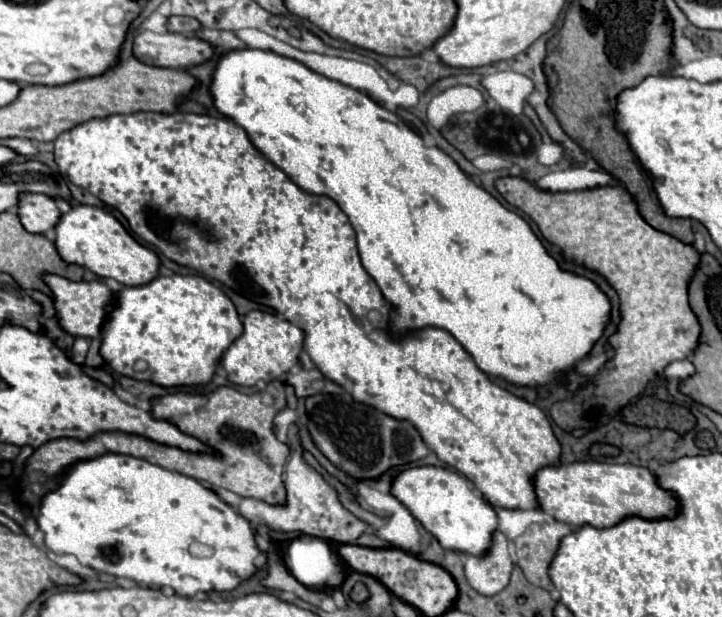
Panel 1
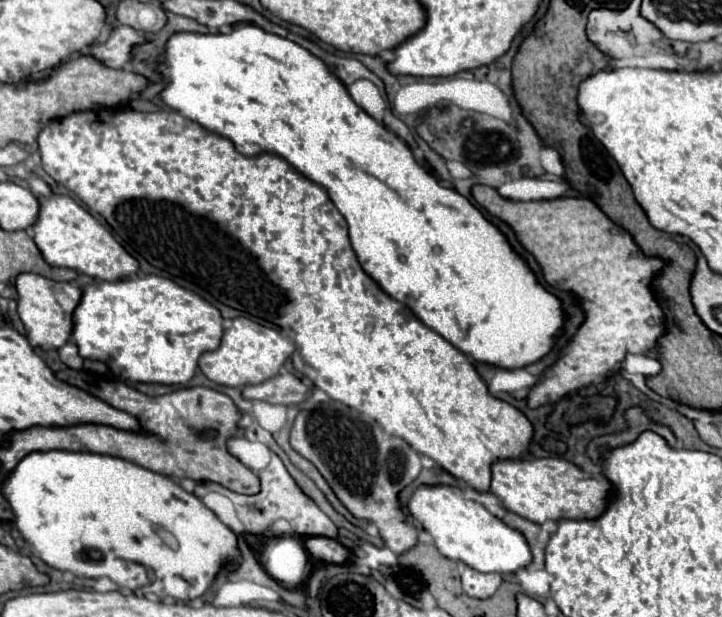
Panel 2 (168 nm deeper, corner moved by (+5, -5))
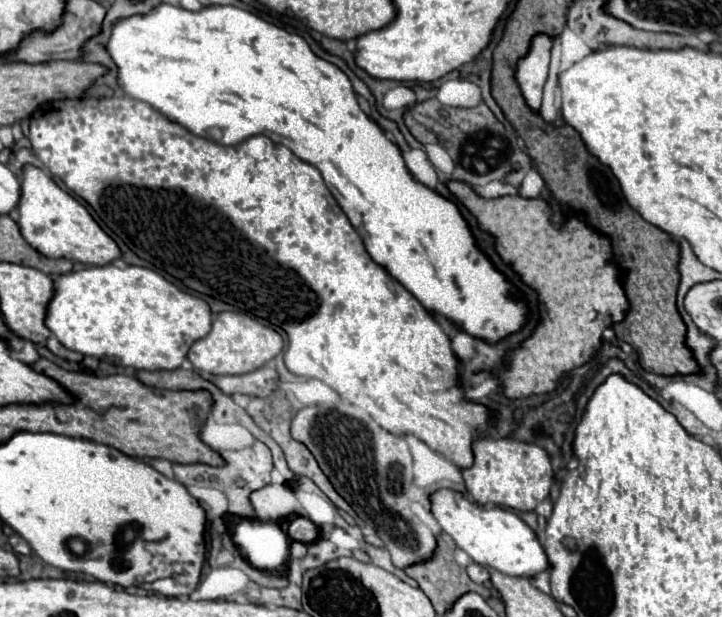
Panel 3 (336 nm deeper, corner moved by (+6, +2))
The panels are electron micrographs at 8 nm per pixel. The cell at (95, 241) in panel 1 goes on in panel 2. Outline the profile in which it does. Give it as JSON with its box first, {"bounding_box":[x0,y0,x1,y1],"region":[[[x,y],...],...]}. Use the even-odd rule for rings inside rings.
{"bounding_box":[33,193,139,281],"region":[[[53,193],[39,197],[39,215],[33,223],[33,233],[33,241],[49,265],[69,267],[99,281],[111,281],[111,277],[131,277],[139,271],[139,263],[113,239],[113,235],[67,195]]]}

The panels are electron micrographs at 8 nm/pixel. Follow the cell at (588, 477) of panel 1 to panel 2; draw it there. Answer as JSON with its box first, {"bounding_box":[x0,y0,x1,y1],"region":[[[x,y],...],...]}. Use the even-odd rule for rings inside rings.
{"bounding_box":[489,457,607,523],"region":[[[559,457],[497,459],[491,465],[489,493],[511,513],[533,523],[545,523],[547,519],[559,521],[563,517],[595,517],[595,513],[607,505],[607,501],[603,501],[603,493],[607,493],[607,481],[603,481],[603,475],[583,473],[577,465]]]}

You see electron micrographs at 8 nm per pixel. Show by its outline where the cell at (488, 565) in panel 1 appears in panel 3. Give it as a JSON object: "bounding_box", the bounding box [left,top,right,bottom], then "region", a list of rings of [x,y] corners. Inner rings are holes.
{"bounding_box":[466,564,490,584],"region":[[[468,564],[466,572],[468,572],[468,576],[470,576],[476,584],[486,584],[486,582],[490,580],[488,568],[484,568],[484,566],[480,566],[480,564]]]}

